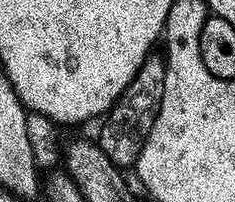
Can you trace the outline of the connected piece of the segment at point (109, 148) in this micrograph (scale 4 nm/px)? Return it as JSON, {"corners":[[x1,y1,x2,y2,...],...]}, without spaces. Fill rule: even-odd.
{"corners":[[151,56,142,63,142,67,132,76,128,88,118,97,118,101,110,107,105,115,106,123,102,131,96,135,98,147,101,148,119,168,133,167,138,161,138,154,146,138,152,132,154,121,158,115,158,106,162,103,164,92,164,76,166,75,166,63,161,57]]}

